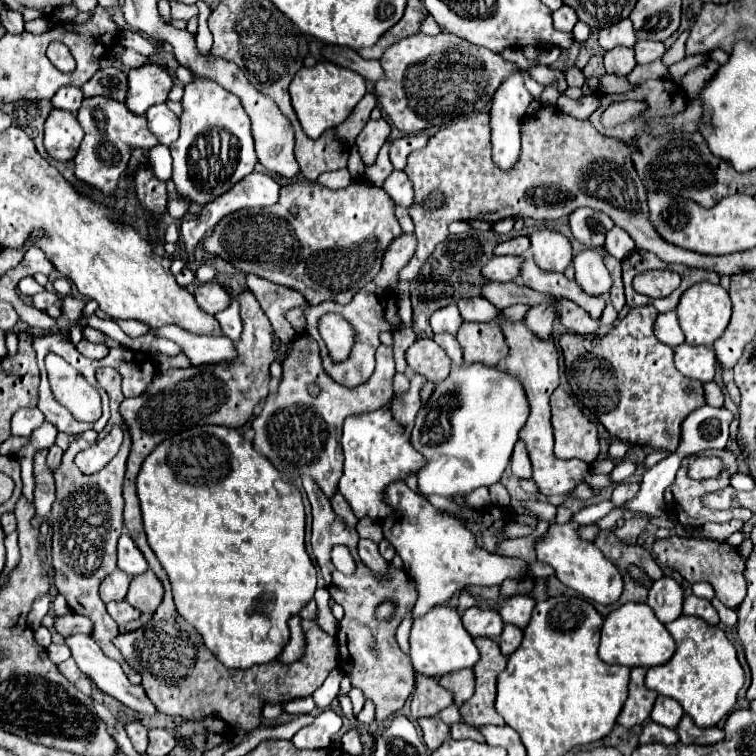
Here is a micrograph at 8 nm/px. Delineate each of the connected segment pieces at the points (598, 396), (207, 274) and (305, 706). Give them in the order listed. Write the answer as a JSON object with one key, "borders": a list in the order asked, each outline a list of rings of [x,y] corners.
{"borders":[[[[651,304],[631,308],[629,314],[613,326],[607,334],[597,336],[577,336],[577,334],[563,334],[559,344],[565,356],[567,366],[567,380],[573,388],[573,394],[589,408],[599,422],[607,428],[613,438],[635,442],[641,446],[653,446],[657,450],[675,450],[681,438],[681,424],[683,420],[697,408],[705,406],[703,398],[703,384],[695,380],[683,378],[673,364],[673,348],[661,344],[653,334],[653,324],[657,318],[657,310]]],[[[207,264],[200,266],[200,268],[196,271],[196,279],[203,283],[212,281],[216,275],[219,275],[218,270]]],[[[307,696],[307,698],[297,698],[297,700],[293,700],[293,702],[283,704],[283,708],[285,708],[285,712],[289,712],[289,714],[311,714],[311,712],[315,710],[315,700],[313,700],[311,696]]]]}

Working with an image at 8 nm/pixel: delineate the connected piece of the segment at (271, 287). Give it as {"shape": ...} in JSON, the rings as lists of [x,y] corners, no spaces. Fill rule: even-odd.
{"shape":[[[253,274],[247,276],[247,286],[255,294],[261,310],[271,320],[271,326],[273,326],[275,334],[279,336],[279,340],[283,344],[291,342],[291,338],[295,336],[295,330],[285,320],[285,312],[295,308],[295,306],[301,306],[301,308],[307,306],[307,300],[303,298],[303,294],[293,290],[293,288],[287,288],[287,286],[271,284],[269,280],[257,278]]]}

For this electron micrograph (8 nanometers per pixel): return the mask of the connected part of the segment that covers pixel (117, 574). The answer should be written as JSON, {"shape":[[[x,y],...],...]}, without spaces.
{"shape":[[[113,570],[111,574],[105,576],[99,588],[99,596],[103,602],[113,602],[113,600],[123,600],[127,594],[131,578],[123,570]]]}

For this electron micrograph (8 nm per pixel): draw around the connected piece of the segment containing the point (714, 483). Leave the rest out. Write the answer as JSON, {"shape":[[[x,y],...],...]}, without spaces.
{"shape":[[[705,450],[703,454],[705,454],[705,456],[721,456],[721,458],[725,460],[725,464],[727,464],[727,470],[725,470],[721,476],[717,476],[717,478],[709,478],[709,480],[691,480],[691,478],[687,476],[689,458],[683,458],[683,464],[681,464],[679,472],[677,472],[677,478],[675,478],[675,482],[669,486],[669,488],[671,488],[669,494],[673,496],[673,502],[675,502],[677,508],[683,510],[683,514],[691,520],[691,528],[701,528],[701,526],[707,524],[707,522],[729,522],[729,520],[733,520],[733,518],[739,518],[739,520],[745,520],[745,522],[747,522],[747,520],[751,518],[751,512],[745,510],[745,508],[731,508],[731,510],[725,510],[725,512],[707,512],[707,508],[701,504],[701,498],[703,498],[707,492],[727,488],[727,486],[729,486],[729,478],[731,478],[735,472],[739,472],[737,456],[735,456],[731,450]]]}

